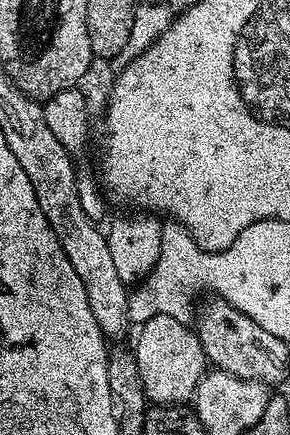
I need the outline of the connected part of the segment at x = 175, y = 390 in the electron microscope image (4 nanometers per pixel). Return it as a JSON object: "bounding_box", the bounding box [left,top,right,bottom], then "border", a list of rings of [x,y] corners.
{"bounding_box":[133,314,209,406],"border":[[[164,314],[153,316],[153,320],[142,323],[138,330],[133,349],[137,368],[141,372],[143,394],[148,403],[157,406],[190,403],[195,397],[197,384],[209,366],[196,331],[188,323],[173,320],[173,316]]]}

